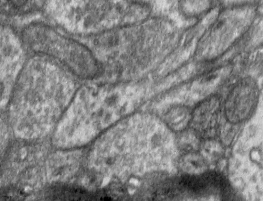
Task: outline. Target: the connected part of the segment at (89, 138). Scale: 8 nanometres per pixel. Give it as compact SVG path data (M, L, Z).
M195 57L163 78L151 74L137 81L113 85L80 85L49 139L53 150L88 148L103 131L126 116L145 108L154 98L184 82L207 73L209 63L211 62L205 62Z

